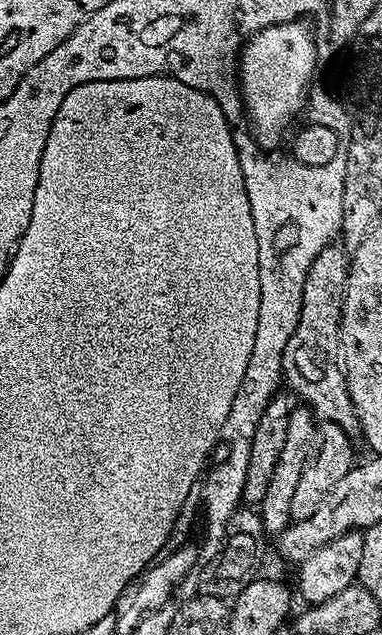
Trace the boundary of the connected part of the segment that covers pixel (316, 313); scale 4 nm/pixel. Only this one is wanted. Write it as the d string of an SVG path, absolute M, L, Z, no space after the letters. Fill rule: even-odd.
M333 242L324 245L324 249L317 254L314 258L314 262L310 262L310 270L306 274L306 282L302 286L302 310L300 311L300 317L298 318L298 326L294 330L294 334L290 334L290 342L286 342L286 350L282 354L282 380L286 385L286 388L288 384L289 390L287 389L287 391L291 393L293 397L301 396L301 398L304 399L301 401L303 401L307 407L311 408L312 414L316 417L317 421L342 426L342 430L347 436L356 438L361 435L360 423L358 422L358 414L354 410L354 402L348 393L348 379L344 377L344 370L340 359L340 307L344 305L344 284L348 280L348 262L350 256L346 251L346 248L344 252L343 246L345 247L345 245L343 243L340 243L340 245L339 243L340 242Z

